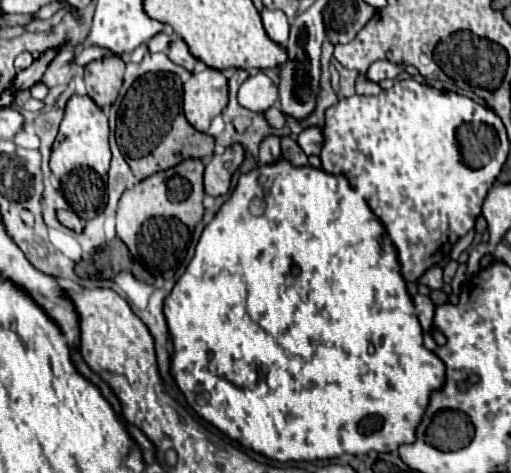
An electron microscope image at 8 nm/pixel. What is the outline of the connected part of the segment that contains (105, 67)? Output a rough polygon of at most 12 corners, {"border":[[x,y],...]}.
{"border":[[119,56],[85,66],[87,94],[99,108],[119,96],[125,62]]}

